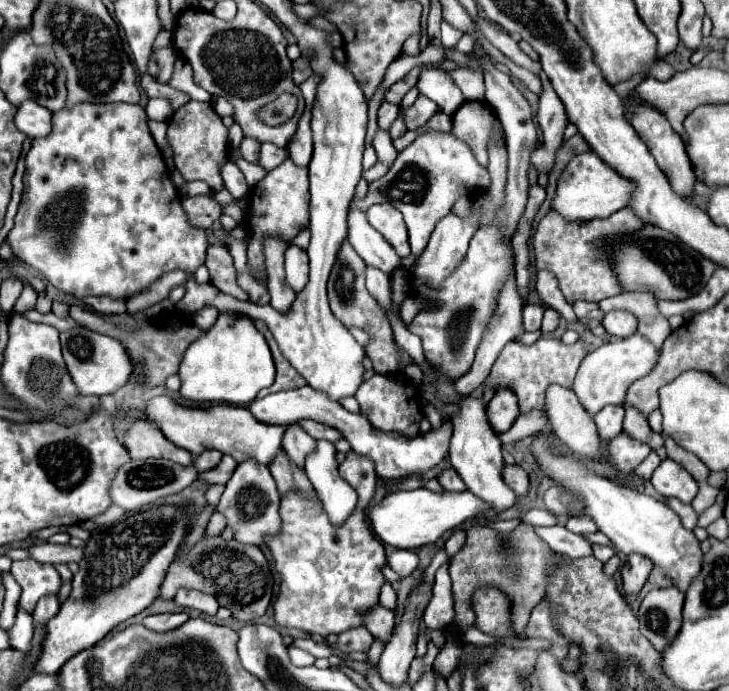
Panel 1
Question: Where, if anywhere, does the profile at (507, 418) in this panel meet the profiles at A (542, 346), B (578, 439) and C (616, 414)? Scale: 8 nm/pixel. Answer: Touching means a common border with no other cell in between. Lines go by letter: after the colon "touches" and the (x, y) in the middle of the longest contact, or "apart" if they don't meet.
A: touches (513, 392)
B: apart
C: apart

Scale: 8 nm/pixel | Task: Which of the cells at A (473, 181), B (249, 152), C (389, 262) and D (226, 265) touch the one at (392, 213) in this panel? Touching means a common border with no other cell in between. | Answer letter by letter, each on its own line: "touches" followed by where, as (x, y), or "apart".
A: touches (403, 219)
B: apart
C: touches (383, 236)
D: apart

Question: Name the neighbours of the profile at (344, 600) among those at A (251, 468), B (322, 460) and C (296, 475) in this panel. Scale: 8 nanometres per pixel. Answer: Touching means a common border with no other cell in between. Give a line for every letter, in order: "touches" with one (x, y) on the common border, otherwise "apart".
A: touches (280, 521)
B: touches (351, 511)
C: touches (300, 491)

